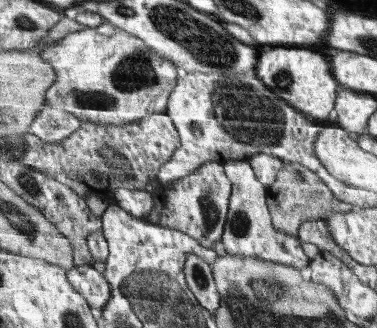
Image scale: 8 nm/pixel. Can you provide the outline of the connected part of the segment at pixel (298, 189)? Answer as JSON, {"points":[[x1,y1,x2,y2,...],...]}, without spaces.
{"points":[[284,162,284,168,280,170,276,184,272,185,268,193,268,209,272,215,274,227,290,237,299,238,300,227,311,220,319,220,325,213,348,213,356,209,351,204,336,198,336,195,328,188,314,171,298,163]]}

